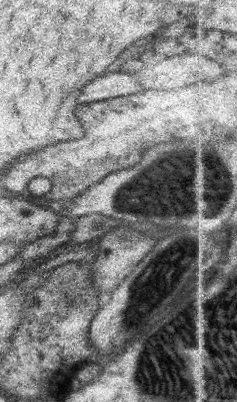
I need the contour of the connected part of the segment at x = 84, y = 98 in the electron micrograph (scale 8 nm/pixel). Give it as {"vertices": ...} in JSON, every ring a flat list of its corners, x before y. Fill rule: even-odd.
{"vertices":[[110,72,92,80,78,92,78,102,98,102,111,98,118,98,134,92,140,92,142,86,136,82,134,76,122,72]]}

